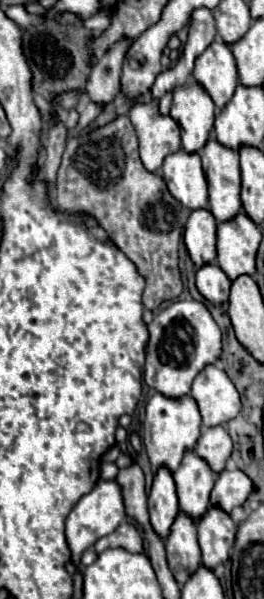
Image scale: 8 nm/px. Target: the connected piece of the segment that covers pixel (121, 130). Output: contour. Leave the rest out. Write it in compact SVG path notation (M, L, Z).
M119 117L111 121L109 125L73 137L67 141L67 149L61 159L61 167L57 173L57 197L53 209L57 213L67 215L87 215L95 219L107 233L109 241L117 245L117 249L127 255L137 267L137 271L145 279L145 291L143 291L143 305L149 311L155 311L161 303L171 301L181 295L183 283L179 273L179 257L177 257L177 245L181 239L181 231L185 225L185 209L173 199L173 195L167 191L167 185L159 175L153 175L145 171L141 159L139 159L139 139L135 135L135 127L127 117Z

